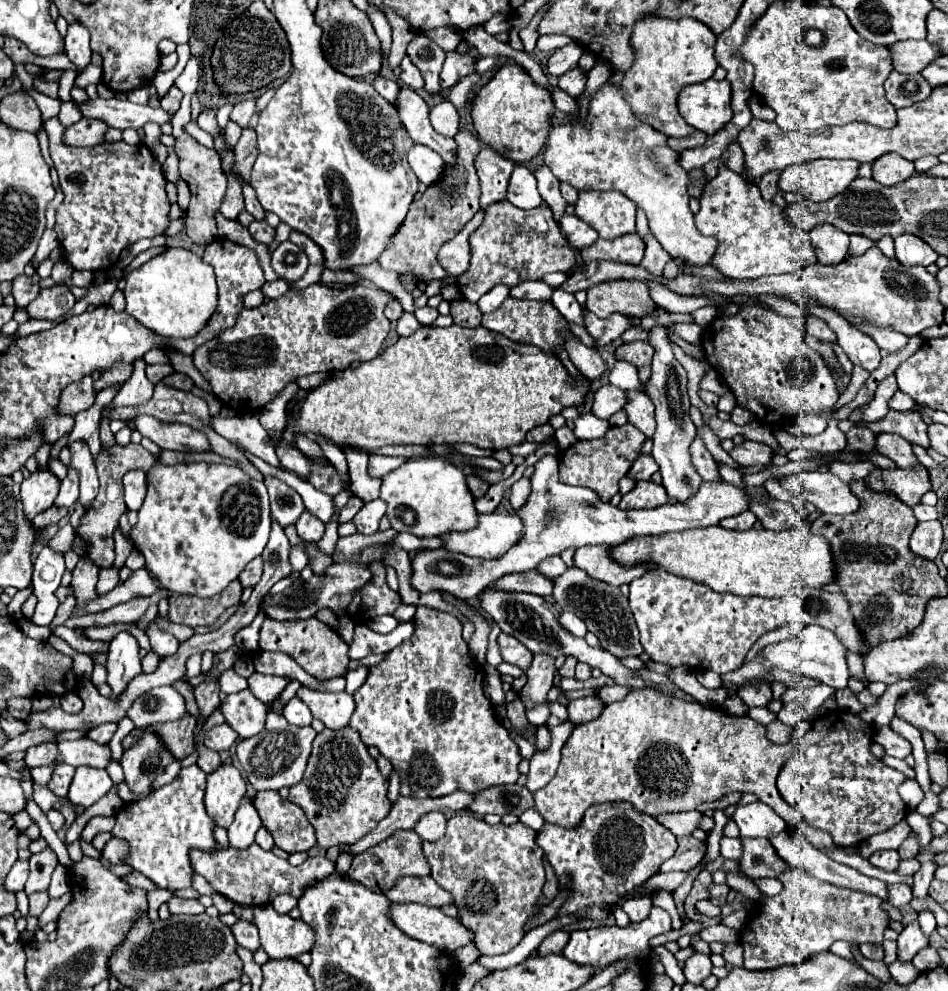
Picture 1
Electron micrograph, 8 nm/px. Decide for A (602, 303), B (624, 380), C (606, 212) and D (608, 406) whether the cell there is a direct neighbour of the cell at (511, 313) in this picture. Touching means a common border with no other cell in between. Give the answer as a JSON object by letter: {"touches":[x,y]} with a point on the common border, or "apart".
{"A":"apart","B":"apart","C":"apart","D":"apart"}

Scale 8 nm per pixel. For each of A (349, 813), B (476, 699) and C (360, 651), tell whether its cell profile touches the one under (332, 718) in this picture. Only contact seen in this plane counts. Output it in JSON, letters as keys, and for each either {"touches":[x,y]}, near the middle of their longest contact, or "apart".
{"A":{"touches":[336,728]},"B":{"touches":[353,710]},"C":"apart"}

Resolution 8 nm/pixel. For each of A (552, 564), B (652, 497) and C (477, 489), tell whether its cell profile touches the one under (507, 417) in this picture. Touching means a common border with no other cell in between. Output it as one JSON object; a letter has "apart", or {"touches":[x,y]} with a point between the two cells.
{"A":"apart","B":"apart","C":"apart"}

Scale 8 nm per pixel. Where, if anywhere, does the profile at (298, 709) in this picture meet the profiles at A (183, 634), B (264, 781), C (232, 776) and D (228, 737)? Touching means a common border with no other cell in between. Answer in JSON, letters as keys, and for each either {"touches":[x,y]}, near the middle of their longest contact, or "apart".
{"A":"apart","B":{"touches":[293,723]},"C":"apart","D":"apart"}

